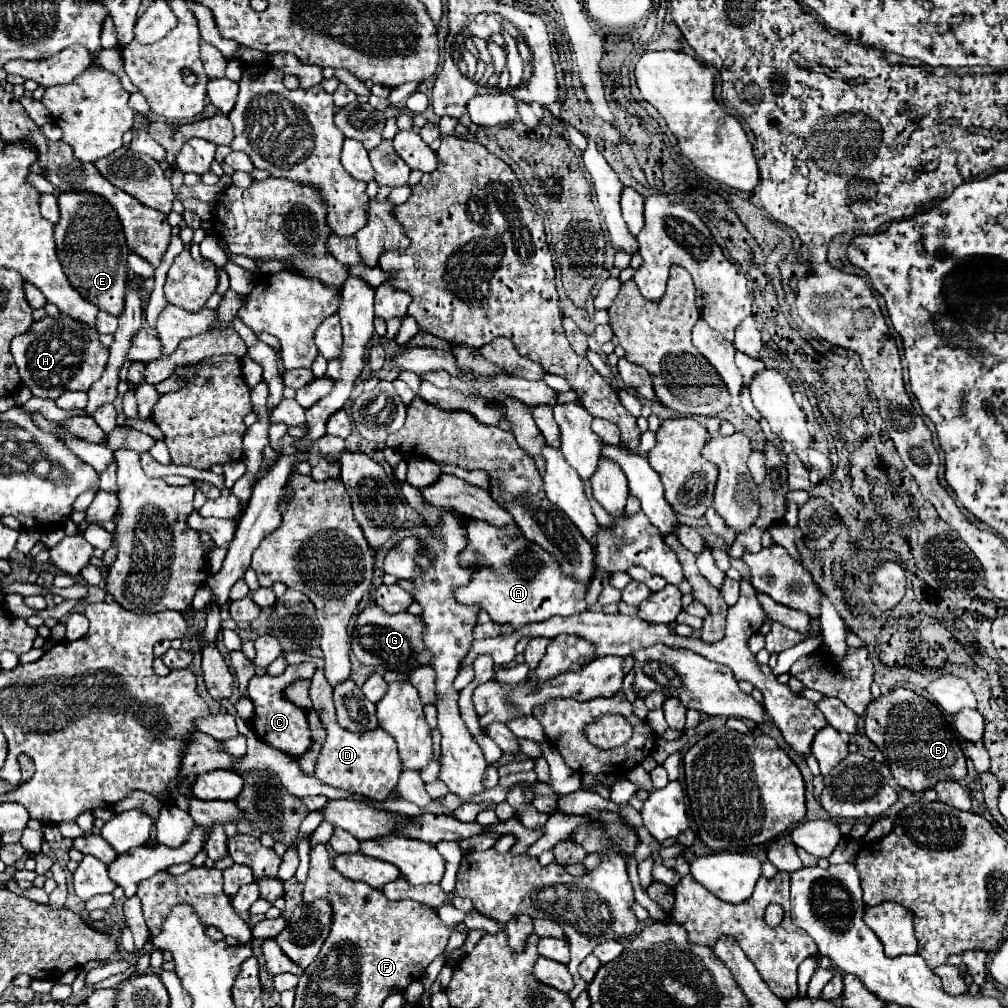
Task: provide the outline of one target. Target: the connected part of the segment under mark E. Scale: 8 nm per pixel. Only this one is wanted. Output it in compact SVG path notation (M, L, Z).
M61 193L59 209L61 221L55 225L55 241L65 275L87 301L111 315L119 315L125 303L125 269L129 249L117 211L103 197L95 197L91 193Z

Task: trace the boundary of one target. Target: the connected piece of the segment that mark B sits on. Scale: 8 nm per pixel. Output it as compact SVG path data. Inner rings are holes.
M895 687L891 693L873 699L865 711L865 733L885 755L895 781L907 791L921 793L935 787L937 781L961 781L967 775L965 755L953 725L937 705L915 691Z

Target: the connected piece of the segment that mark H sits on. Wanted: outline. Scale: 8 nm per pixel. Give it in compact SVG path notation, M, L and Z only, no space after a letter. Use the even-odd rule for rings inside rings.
M65 313L35 321L25 335L13 339L11 353L19 367L21 381L35 397L45 399L57 399L65 391L87 391L105 371L109 357L109 349L99 341L99 331L65 317Z

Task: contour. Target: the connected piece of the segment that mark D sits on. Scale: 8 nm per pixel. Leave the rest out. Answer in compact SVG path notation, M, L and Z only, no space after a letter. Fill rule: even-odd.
M321 669L315 671L315 677L309 687L311 703L317 715L321 717L325 729L327 729L327 741L323 743L323 749L317 757L315 765L315 777L323 781L325 785L345 789L349 793L361 793L369 799L385 801L389 793L395 789L399 775L401 775L401 761L397 757L397 745L395 741L383 731L373 729L365 733L351 733L343 727L339 727L335 713L331 713L331 701L333 701L333 687L325 681L325 675Z

